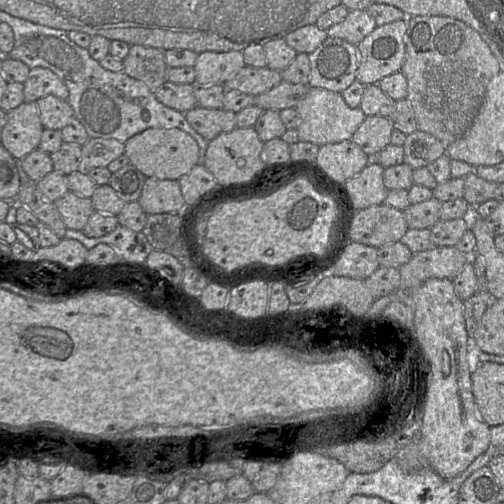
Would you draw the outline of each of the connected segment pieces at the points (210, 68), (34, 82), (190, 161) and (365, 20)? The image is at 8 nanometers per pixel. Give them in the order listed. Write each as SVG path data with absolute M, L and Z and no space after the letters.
M241 51L200 53L193 66L195 84L197 86L224 84L244 66L245 62Z
M36 67L30 69L24 85L24 102L35 102L48 95L68 100L68 88L51 70Z
M148 128L130 137L125 143L124 154L129 164L136 167L145 177L178 180L194 167L199 158L199 146L192 136L183 130Z
M366 9L349 11L347 17L327 31L327 37L341 38L358 45L376 27L376 23Z

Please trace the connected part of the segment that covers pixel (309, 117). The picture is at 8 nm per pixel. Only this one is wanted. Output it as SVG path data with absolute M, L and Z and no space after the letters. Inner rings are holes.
M309 88L304 99L295 107L298 114L297 133L300 141L318 146L351 140L353 133L366 118L362 110L348 106L339 92L323 88Z

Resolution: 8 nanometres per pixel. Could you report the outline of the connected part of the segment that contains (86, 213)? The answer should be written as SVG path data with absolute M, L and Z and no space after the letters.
M67 191L54 201L67 229L82 231L90 215L94 212L90 198Z

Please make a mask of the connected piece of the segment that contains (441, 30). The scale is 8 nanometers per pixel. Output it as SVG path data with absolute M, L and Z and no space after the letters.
M412 16L407 17L406 21L407 30L405 33L405 54L404 61L400 70L406 78L407 82L406 100L408 100L412 107L417 123L417 130L433 135L434 137L439 139L445 146L448 146L461 138L462 135L470 127L472 121L474 120L482 105L490 80L500 72L498 62L490 52L488 46L482 40L480 35L462 21L447 16Z

